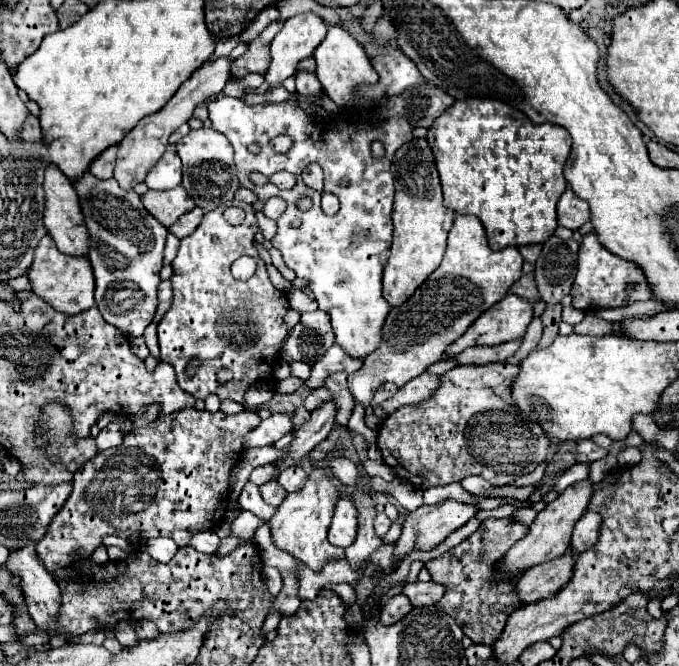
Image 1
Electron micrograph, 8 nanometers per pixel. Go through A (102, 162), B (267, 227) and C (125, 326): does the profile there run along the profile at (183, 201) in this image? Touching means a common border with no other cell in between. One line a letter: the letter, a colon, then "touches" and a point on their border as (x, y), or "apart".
A: apart
B: apart
C: touches (151, 214)

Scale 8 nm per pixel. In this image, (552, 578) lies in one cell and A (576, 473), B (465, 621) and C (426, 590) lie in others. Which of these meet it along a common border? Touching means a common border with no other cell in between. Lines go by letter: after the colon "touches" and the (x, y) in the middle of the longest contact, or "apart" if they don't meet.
A: apart
B: touches (517, 593)
C: apart

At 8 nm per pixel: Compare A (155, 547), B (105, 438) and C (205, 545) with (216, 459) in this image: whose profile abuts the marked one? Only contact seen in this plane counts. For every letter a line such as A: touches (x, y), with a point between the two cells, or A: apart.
A: touches (162, 537)
B: touches (114, 447)
C: touches (199, 532)

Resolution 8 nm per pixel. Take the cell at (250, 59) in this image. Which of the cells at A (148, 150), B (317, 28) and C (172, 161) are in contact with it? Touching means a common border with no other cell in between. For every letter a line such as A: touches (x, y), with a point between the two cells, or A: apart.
A: touches (230, 69)
B: touches (270, 47)
C: apart

